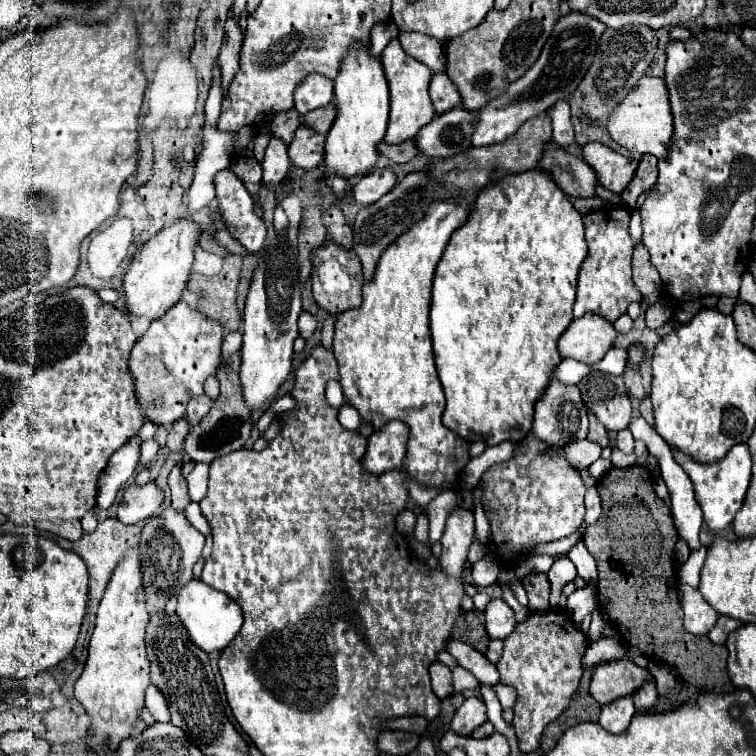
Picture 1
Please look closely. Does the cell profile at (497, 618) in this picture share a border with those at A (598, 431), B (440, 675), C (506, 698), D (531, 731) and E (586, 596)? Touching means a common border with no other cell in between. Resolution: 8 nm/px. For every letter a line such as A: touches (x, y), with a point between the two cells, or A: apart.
A: apart
B: apart
C: apart
D: touches (511, 633)
E: apart

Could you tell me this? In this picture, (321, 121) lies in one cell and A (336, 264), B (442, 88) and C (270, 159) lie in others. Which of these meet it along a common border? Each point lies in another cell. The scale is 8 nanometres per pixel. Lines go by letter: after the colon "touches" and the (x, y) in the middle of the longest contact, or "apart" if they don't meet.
A: apart
B: apart
C: apart

